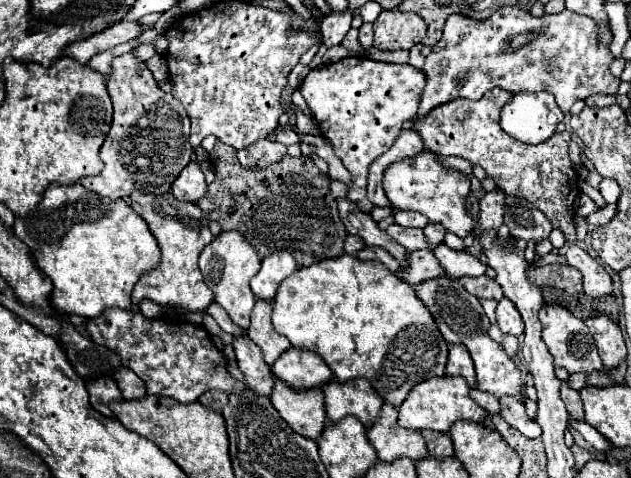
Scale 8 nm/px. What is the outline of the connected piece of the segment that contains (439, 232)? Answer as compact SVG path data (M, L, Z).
M439 223L427 225L427 227L423 229L423 233L425 233L425 239L427 239L429 249L431 249L431 247L439 247L439 243L443 243L443 237L445 237L445 227L439 225Z

